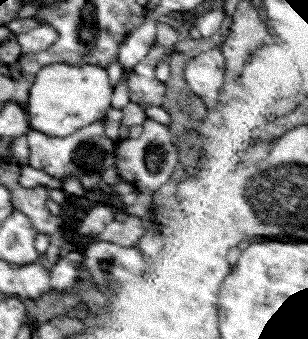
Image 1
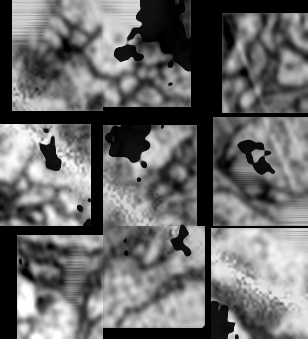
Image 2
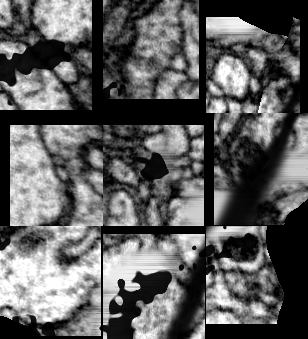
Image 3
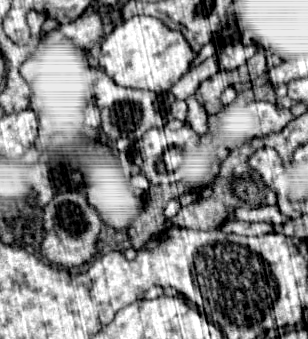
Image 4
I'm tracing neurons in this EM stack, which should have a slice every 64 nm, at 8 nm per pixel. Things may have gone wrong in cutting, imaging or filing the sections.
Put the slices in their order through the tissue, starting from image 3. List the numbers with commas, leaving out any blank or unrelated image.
3, 2, 1, 4

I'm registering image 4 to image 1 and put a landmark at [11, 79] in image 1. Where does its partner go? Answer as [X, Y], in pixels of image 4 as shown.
[108, 6]

